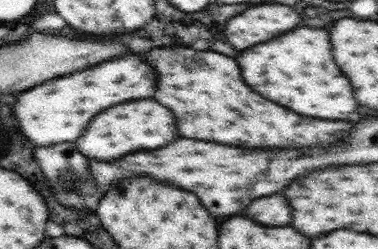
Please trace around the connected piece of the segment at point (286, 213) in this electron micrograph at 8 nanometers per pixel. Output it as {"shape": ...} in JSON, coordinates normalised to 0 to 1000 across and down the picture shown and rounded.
{"shape":[[[743,779],[696,787],[653,835],[653,867],[701,908],[759,908],[770,892],[770,827]]]}

